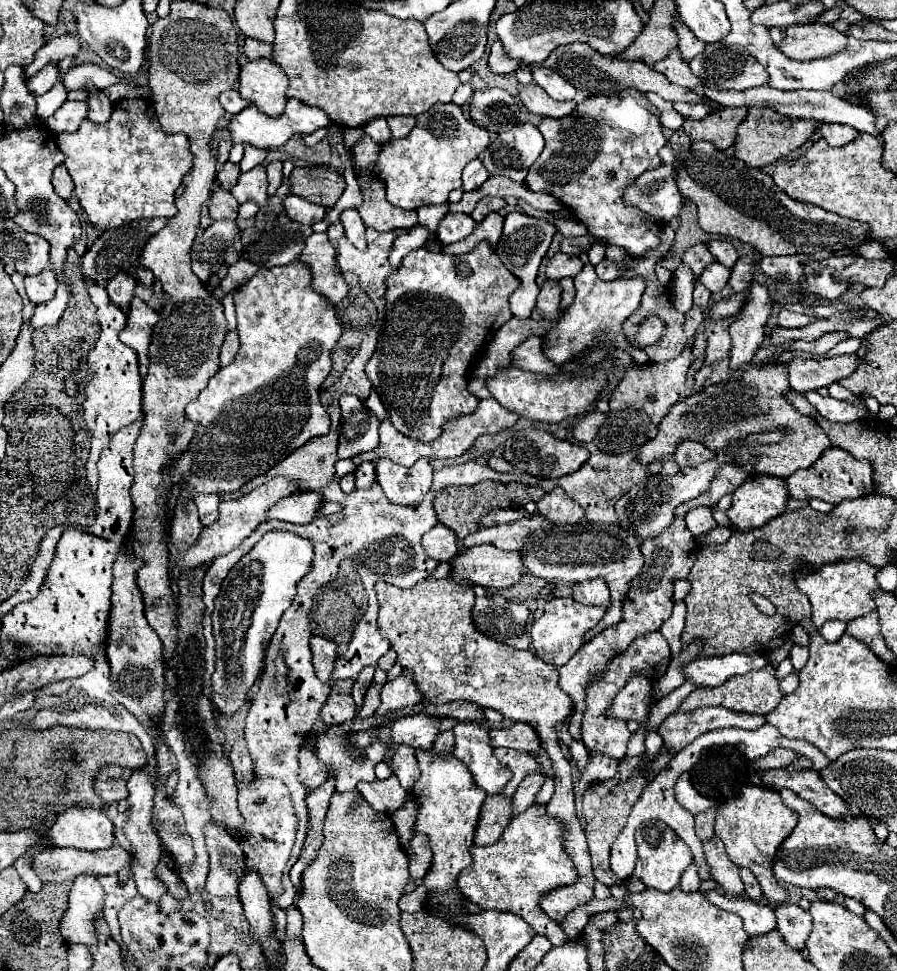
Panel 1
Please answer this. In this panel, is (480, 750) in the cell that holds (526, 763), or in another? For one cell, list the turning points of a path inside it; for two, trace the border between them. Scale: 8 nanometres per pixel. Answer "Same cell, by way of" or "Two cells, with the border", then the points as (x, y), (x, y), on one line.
Two cells, with the border (494, 747), (493, 754), (512, 772), (511, 784), (503, 790), (502, 794)

